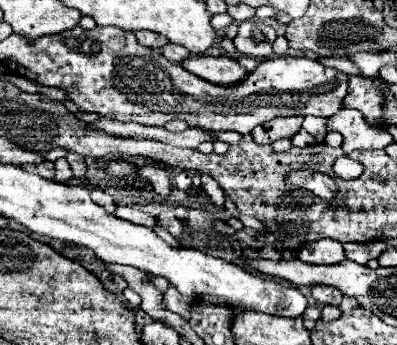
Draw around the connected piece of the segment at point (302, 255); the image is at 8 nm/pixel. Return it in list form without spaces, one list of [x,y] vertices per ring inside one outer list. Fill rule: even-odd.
[[[320,240],[314,244],[306,244],[298,250],[298,258],[308,264],[338,264],[346,260],[342,244],[334,240]]]

